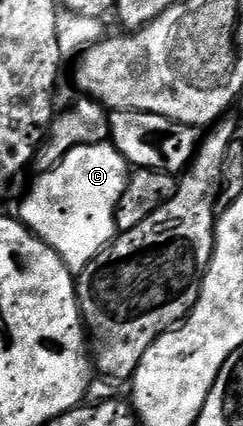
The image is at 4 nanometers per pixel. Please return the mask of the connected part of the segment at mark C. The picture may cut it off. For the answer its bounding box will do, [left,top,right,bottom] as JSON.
[19,144,129,276]

